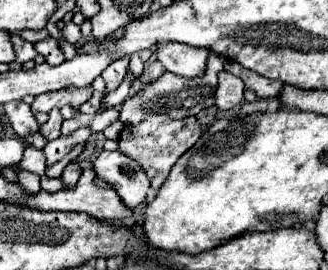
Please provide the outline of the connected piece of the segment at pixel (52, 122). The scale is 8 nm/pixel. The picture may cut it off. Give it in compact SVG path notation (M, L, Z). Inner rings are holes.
M51 110L49 112L49 120L41 126L41 136L45 140L55 140L61 136L61 122L63 122L63 116L59 114L59 110Z

